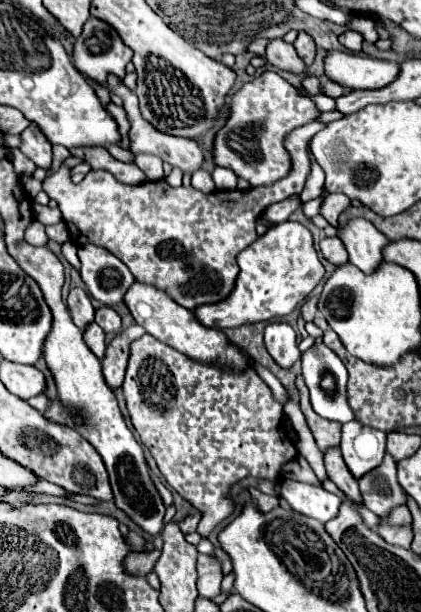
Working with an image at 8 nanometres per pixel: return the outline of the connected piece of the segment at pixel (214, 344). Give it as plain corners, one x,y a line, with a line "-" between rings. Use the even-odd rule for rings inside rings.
134,281
134,285
124,295
124,303
130,309
136,323
142,325
146,333
150,333
158,341
182,351
184,355
190,355
192,359
198,359
202,363
220,363
220,365
224,365
228,369
234,369
234,371
242,371
242,369
248,367
246,355
236,345
230,345
222,331
202,327
194,319
192,311
188,311
188,309
180,307
178,303
174,303
174,299
170,299
164,291
158,291
152,285

